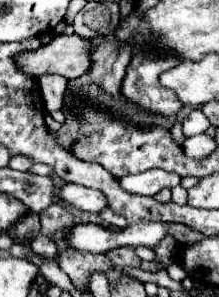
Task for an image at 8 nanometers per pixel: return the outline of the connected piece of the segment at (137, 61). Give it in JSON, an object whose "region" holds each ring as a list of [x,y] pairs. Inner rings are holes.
{"region":[[[133,56],[123,78],[123,98],[149,114],[159,114],[167,118],[175,116],[183,104],[171,90],[159,84],[159,74],[179,62],[181,60],[177,56],[161,56],[155,60],[145,56]]]}

